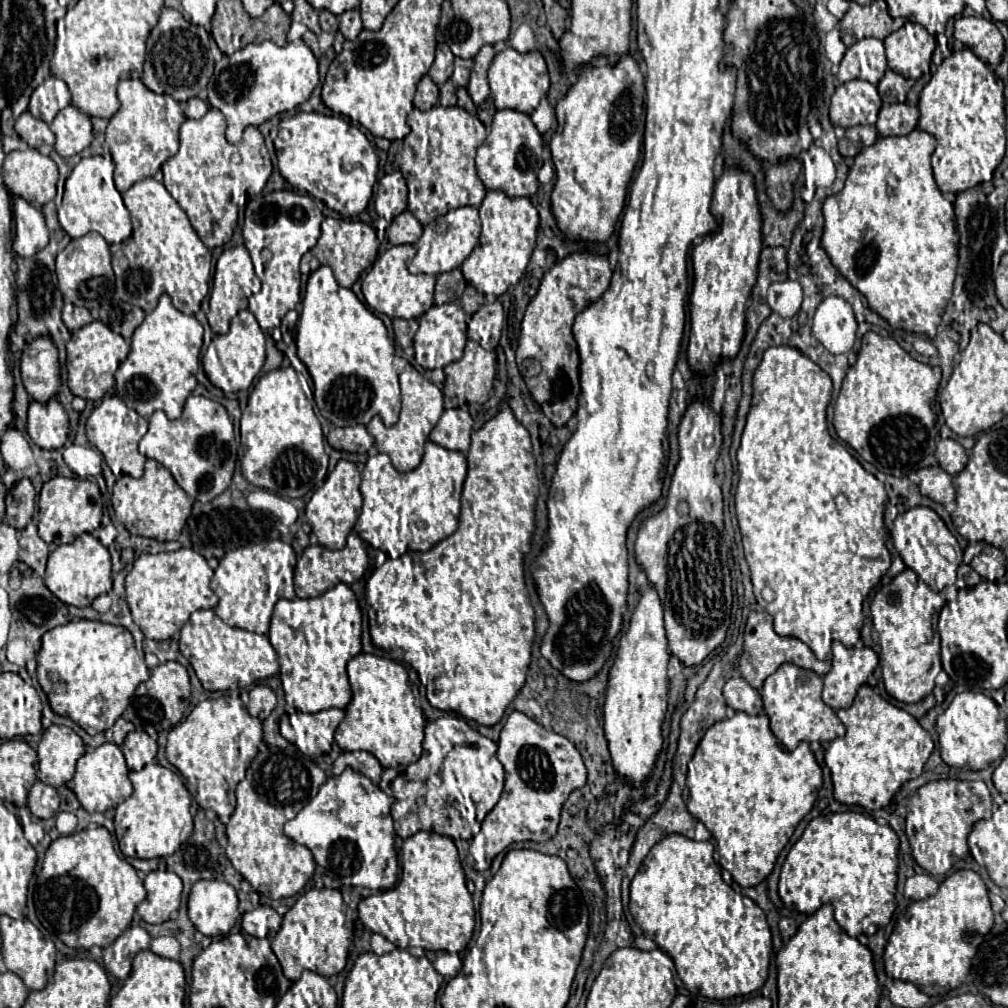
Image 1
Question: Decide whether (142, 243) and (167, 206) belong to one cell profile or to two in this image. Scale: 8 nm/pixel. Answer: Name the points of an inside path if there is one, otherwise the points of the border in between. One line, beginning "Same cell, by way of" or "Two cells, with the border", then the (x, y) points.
Same cell, by way of (143, 238), (155, 234)

